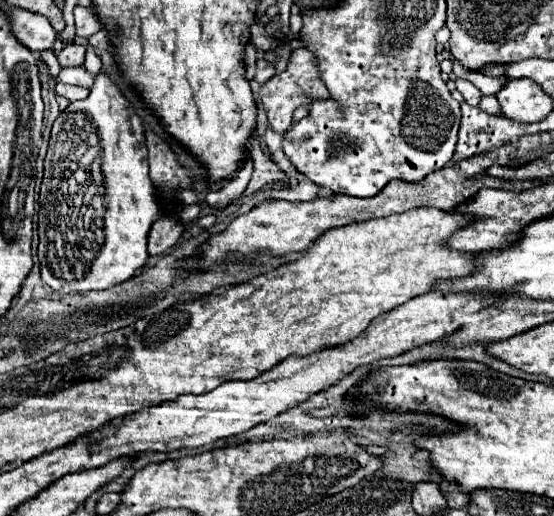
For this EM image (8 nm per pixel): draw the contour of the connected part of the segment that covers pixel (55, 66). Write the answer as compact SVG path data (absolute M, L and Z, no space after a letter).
M51 49L42 51L39 54L39 56L42 59L42 61L44 61L51 69L50 74L52 75L52 77L57 79L61 66L58 63L58 60L56 58L56 54L54 53L54 51Z

